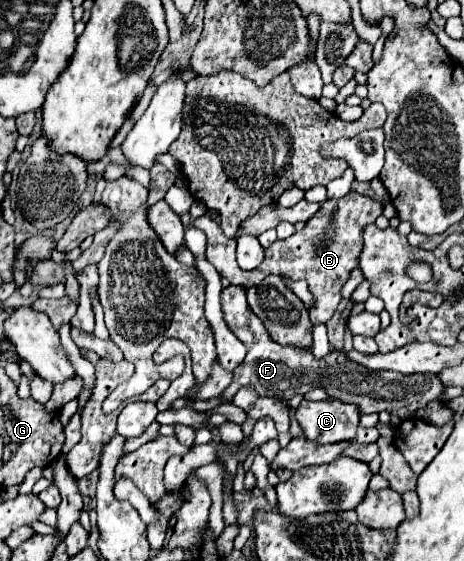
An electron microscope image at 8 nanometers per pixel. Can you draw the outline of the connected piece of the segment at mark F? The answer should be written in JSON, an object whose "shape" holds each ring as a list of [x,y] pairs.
{"shape":[[[230,285],[222,289],[222,311],[224,321],[230,331],[244,341],[248,355],[234,369],[234,381],[224,389],[220,397],[232,401],[240,387],[252,387],[262,397],[280,397],[290,399],[294,395],[306,395],[316,387],[322,387],[330,397],[336,397],[346,403],[360,405],[362,413],[380,413],[388,411],[400,419],[416,417],[420,407],[426,407],[430,401],[440,401],[444,395],[444,385],[436,375],[400,375],[396,371],[372,371],[354,361],[348,361],[340,351],[328,353],[324,359],[314,359],[310,351],[296,351],[292,347],[282,347],[270,339],[264,331],[264,325],[246,301],[246,289],[242,285]]]}

